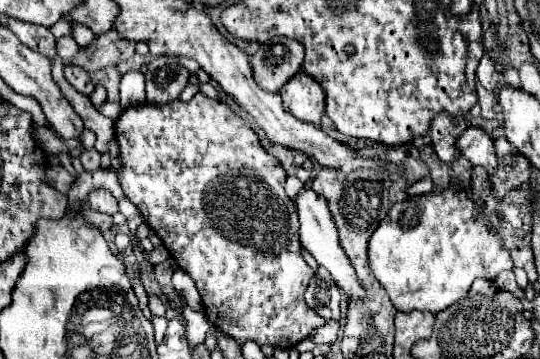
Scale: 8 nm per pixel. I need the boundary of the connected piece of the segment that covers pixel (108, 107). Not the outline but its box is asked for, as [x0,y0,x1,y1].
[97,101,123,119]

